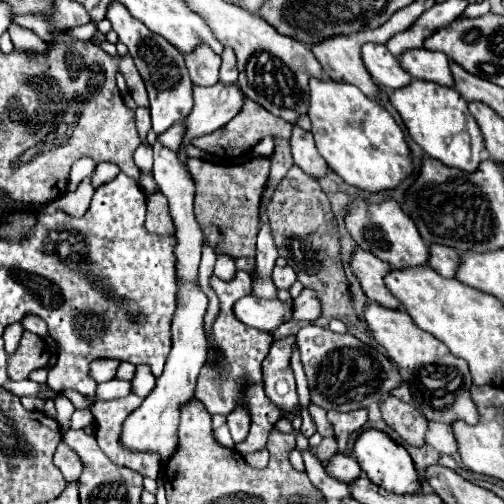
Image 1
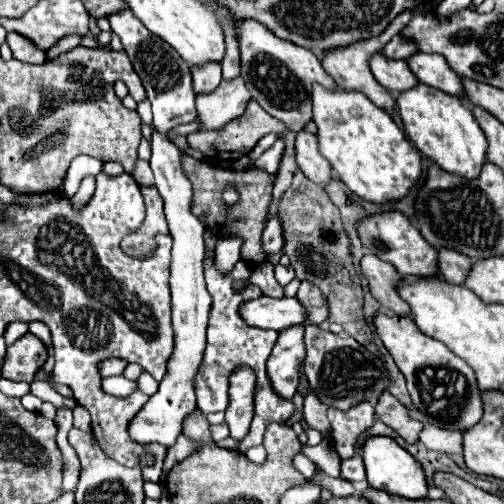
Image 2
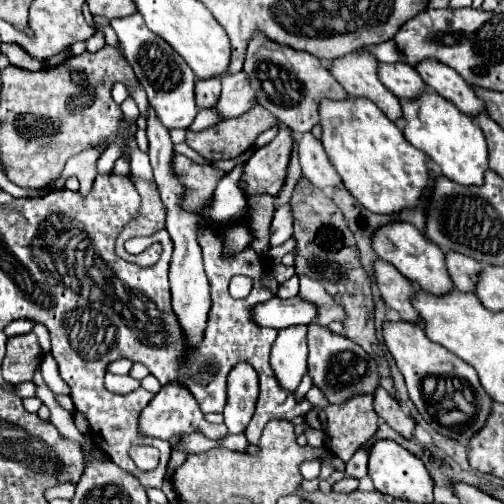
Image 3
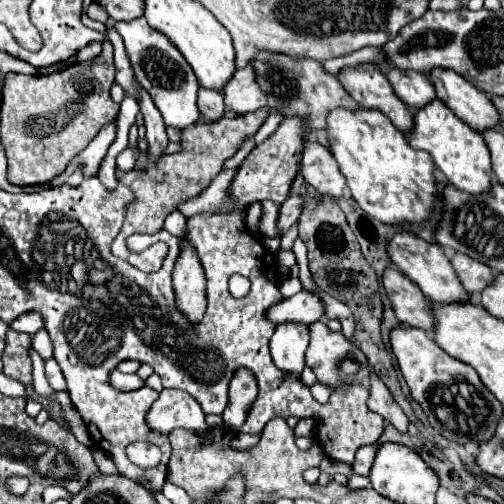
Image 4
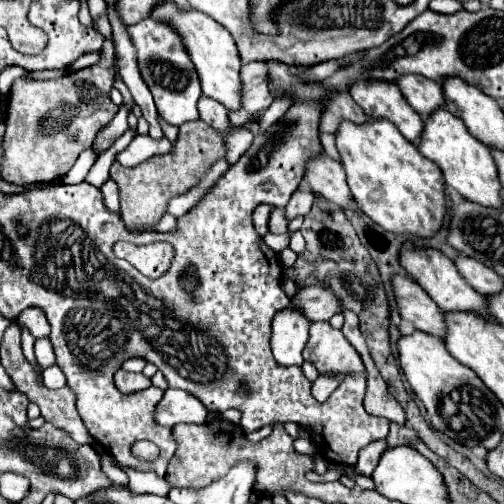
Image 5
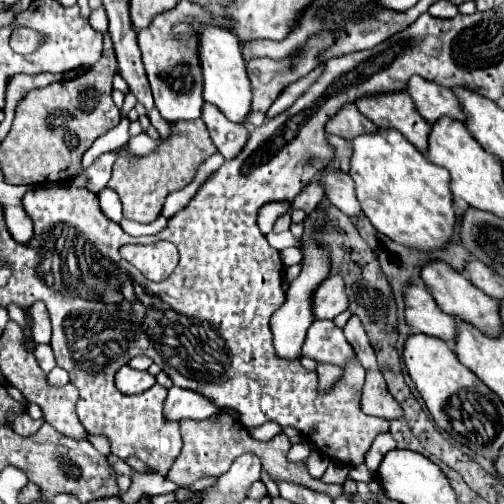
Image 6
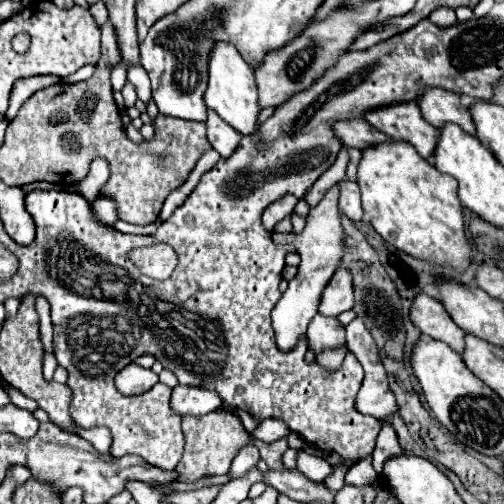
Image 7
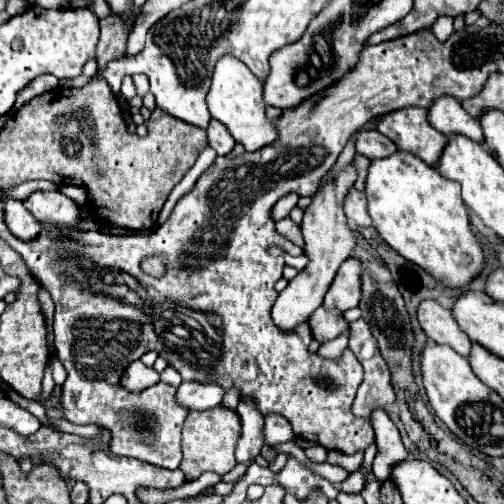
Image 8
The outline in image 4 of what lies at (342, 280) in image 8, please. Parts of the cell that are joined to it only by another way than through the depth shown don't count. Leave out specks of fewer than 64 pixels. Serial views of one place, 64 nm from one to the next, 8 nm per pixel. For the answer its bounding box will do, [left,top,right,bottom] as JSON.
[266,292,324,324]

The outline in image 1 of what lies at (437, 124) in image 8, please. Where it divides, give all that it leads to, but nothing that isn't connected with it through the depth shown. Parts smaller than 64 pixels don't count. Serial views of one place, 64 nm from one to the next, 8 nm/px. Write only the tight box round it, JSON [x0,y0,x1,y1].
[362,42,412,88]

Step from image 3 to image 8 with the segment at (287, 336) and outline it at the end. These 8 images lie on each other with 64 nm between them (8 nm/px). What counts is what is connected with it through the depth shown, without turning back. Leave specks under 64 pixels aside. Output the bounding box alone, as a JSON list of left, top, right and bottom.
[272,164,356,334]

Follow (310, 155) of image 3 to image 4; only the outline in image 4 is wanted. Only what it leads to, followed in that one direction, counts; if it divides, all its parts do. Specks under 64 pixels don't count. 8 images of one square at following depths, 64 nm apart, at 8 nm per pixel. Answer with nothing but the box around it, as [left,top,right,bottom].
[300,140,346,198]

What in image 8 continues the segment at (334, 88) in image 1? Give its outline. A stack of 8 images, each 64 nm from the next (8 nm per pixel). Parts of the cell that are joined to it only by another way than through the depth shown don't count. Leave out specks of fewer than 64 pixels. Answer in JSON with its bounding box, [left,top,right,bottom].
[364,150,484,288]

